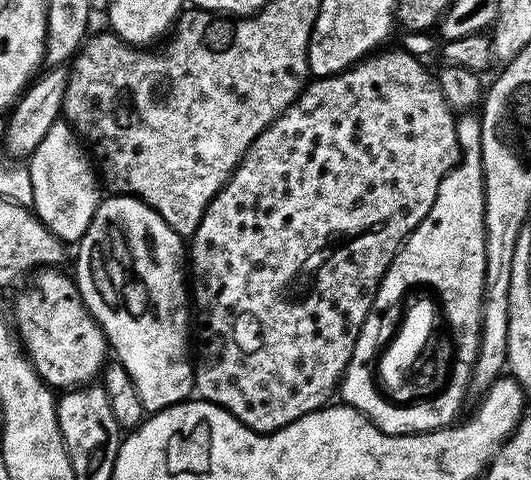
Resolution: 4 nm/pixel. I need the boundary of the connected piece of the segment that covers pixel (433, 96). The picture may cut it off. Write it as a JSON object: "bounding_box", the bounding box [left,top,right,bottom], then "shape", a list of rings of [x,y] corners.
{"bounding_box":[188,48,462,434],"shape":[[[398,48],[392,49],[391,52],[384,51],[386,50],[375,51],[373,54],[366,56],[365,59],[361,59],[358,63],[351,65],[350,68],[346,68],[343,72],[336,73],[334,76],[311,79],[306,87],[302,89],[302,93],[257,136],[252,142],[252,146],[242,155],[242,160],[238,163],[238,169],[230,175],[226,185],[216,194],[216,198],[212,198],[208,210],[204,210],[204,218],[200,218],[200,226],[196,226],[194,235],[189,241],[188,272],[192,277],[192,308],[196,313],[197,340],[196,359],[193,361],[194,392],[201,399],[212,402],[216,406],[231,412],[236,419],[244,422],[244,426],[248,426],[253,432],[263,434],[275,432],[292,422],[296,422],[296,418],[300,418],[309,412],[317,412],[319,408],[327,407],[331,403],[332,397],[330,395],[333,392],[335,395],[336,389],[342,383],[343,376],[346,375],[346,367],[352,358],[354,347],[358,341],[358,332],[362,329],[362,323],[366,321],[366,316],[372,310],[378,287],[388,270],[388,266],[393,262],[399,248],[405,244],[406,239],[416,230],[416,226],[420,226],[420,222],[424,222],[428,210],[432,210],[432,202],[436,202],[436,194],[440,190],[440,182],[456,167],[459,158],[462,156],[460,142],[456,138],[456,113],[448,106],[448,102],[438,85],[435,73],[433,71],[431,73],[426,72],[425,66],[410,52],[401,52]]]}

